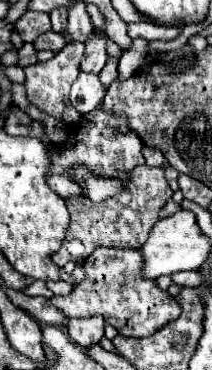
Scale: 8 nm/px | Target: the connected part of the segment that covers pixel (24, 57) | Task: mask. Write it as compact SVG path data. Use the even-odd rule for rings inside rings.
M24 42L22 48L18 48L16 52L18 52L18 66L20 68L26 68L26 66L32 66L38 62L38 50L30 42Z

